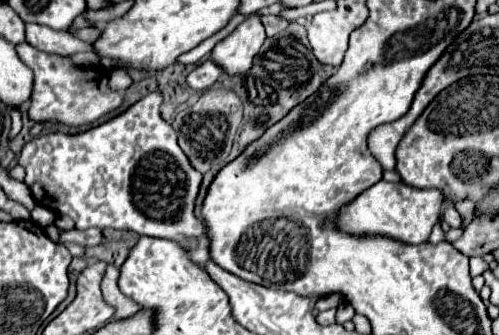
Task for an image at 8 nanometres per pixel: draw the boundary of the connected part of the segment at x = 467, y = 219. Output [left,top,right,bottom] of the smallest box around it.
[455,199,475,229]

